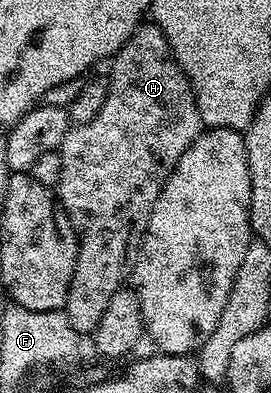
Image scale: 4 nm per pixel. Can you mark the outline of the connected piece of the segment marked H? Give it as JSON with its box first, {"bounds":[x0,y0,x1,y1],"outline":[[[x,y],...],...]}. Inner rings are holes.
{"bounds":[57,22,205,334],"outline":[[[153,22],[140,24],[139,29],[127,39],[127,44],[115,53],[110,61],[109,91],[101,114],[93,122],[76,124],[61,142],[61,178],[57,189],[57,204],[62,215],[69,218],[71,228],[79,237],[79,253],[73,270],[73,282],[67,291],[65,311],[73,330],[80,334],[94,333],[109,298],[130,281],[131,271],[139,260],[143,235],[153,206],[181,154],[189,150],[205,125],[195,101],[195,91],[187,80],[183,68],[171,53],[165,34]]]}

